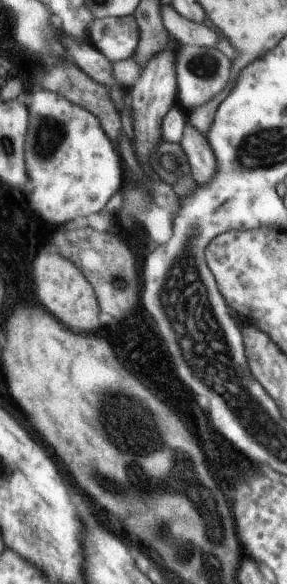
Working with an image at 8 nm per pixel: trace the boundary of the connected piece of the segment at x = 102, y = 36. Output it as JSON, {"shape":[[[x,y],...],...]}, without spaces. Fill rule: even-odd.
{"shape":[[[135,16],[97,18],[91,25],[89,41],[113,63],[134,57],[140,42]]]}

